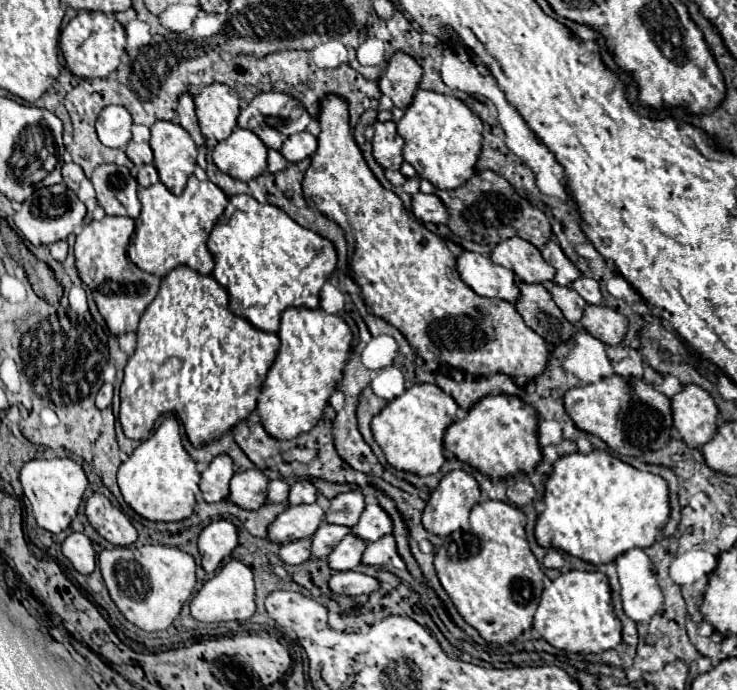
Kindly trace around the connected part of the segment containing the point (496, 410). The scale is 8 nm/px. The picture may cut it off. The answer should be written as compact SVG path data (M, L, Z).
M515 395L483 397L467 417L447 429L445 447L455 453L459 461L469 463L489 477L533 473L543 457L537 439L537 411Z

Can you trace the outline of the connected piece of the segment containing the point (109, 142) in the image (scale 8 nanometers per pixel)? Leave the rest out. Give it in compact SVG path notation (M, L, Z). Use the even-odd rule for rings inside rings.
M121 105L105 107L95 123L99 141L113 149L123 149L131 141L131 125L131 113Z

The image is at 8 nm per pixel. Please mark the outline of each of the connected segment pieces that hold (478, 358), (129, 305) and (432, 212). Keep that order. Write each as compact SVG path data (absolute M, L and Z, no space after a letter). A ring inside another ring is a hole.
M323 97L319 111L319 127L319 147L311 157L309 169L305 171L303 197L315 211L327 215L343 229L349 247L351 277L361 287L367 307L377 317L395 325L407 337L417 355L423 357L423 361L431 367L447 363L473 377L505 373L513 379L519 375L535 379L539 373L543 373L547 365L547 345L543 337L527 329L513 303L503 299L481 297L471 287L467 287L455 269L455 255L447 249L445 241L433 231L429 231L421 221L413 219L405 211L401 199L393 191L387 191L375 179L355 143L355 137L349 127L347 103L343 99Z
M105 215L101 221L87 223L75 241L75 267L81 281L91 289L91 295L97 303L99 313L103 315L109 331L113 335L137 331L139 317L147 309L147 305L155 299L161 279L141 271L127 255L127 245L131 233L135 229L135 221L131 217L109 217Z
M425 193L413 195L413 215L421 221L431 221L431 223L447 223L449 219L443 201L437 195L425 195Z

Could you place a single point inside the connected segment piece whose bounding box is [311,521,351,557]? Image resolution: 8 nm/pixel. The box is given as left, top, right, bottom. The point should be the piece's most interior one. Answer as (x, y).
(327, 536)

